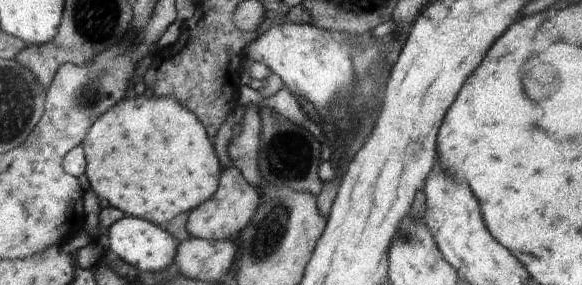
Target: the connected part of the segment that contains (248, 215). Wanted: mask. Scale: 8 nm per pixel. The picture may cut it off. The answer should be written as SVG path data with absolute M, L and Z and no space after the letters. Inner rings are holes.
M235 167L223 168L220 172L219 188L205 203L194 208L189 214L186 229L191 237L205 240L227 241L233 234L241 232L253 218L259 203L263 200L261 192L251 186Z

